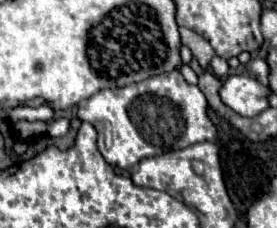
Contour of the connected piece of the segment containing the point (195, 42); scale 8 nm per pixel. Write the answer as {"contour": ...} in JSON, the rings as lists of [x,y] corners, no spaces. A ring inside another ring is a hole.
{"contour":[[[180,28],[180,36],[182,36],[182,44],[188,46],[190,52],[194,54],[194,58],[200,62],[200,66],[206,68],[208,62],[212,60],[212,56],[216,54],[216,52],[212,50],[212,46],[208,44],[208,40],[206,40],[204,36],[188,30],[188,28]]]}

